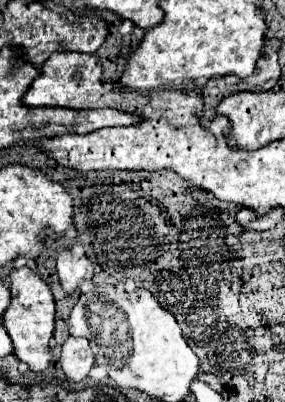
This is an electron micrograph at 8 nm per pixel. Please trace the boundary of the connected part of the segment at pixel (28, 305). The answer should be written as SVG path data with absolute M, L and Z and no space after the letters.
M29 266L11 270L11 304L5 310L5 316L1 318L7 334L13 342L15 356L25 362L33 372L41 372L49 366L51 354L49 354L49 342L53 336L53 318L55 318L55 302L49 284Z

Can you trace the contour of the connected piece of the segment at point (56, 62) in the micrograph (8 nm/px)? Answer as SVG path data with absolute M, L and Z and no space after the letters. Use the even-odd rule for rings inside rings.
M55 52L49 56L49 60L43 64L41 76L33 80L31 88L23 96L25 104L29 106L63 106L63 108L121 108L123 110L123 100L125 92L121 90L105 90L101 84L103 78L103 66L97 54L81 54L81 52ZM79 62L85 62L87 72L77 74L75 66Z

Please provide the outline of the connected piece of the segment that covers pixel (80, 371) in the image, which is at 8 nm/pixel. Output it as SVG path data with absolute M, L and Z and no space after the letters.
M69 336L63 344L61 368L71 382L83 380L93 368L93 352L89 348L89 340Z

